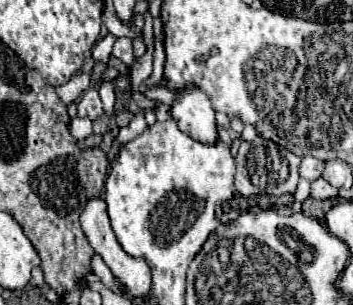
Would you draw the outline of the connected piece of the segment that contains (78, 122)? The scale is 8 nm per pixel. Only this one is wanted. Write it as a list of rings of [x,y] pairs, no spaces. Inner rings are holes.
[[[74,117],[70,121],[70,133],[76,139],[86,139],[88,135],[92,135],[92,121],[88,117]]]

